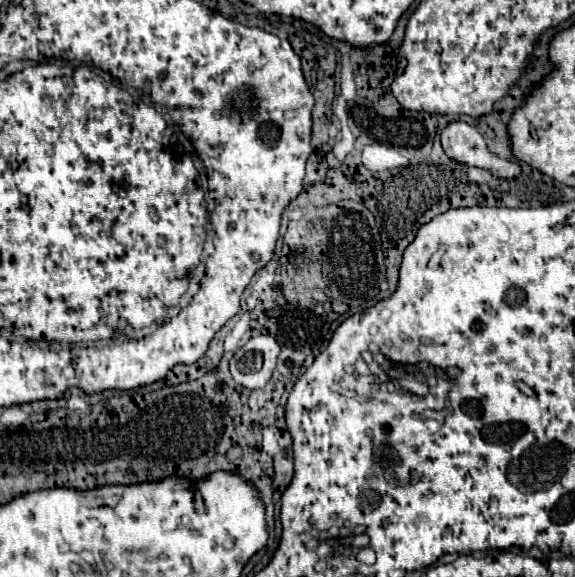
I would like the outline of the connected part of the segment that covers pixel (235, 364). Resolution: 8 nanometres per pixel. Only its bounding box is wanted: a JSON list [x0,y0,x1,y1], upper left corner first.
[230,336,280,388]

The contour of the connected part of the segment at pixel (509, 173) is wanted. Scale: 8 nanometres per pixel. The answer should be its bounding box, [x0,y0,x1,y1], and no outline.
[442,122,522,178]

